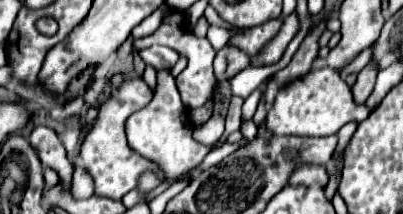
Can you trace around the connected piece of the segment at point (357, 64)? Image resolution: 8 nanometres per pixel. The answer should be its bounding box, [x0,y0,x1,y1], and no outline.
[341,47,372,79]

